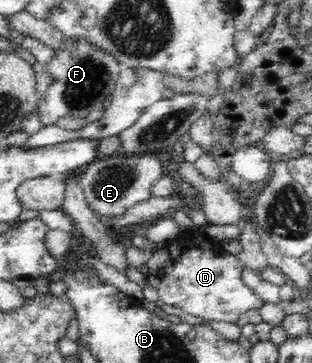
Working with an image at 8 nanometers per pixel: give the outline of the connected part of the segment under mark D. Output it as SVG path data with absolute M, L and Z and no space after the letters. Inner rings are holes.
M179 238L166 247L167 262L160 268L159 282L155 289L159 304L183 309L183 311L215 322L237 322L245 312L260 310L264 301L257 292L243 282L244 264L236 256L217 256L217 252L201 252L201 246Z

